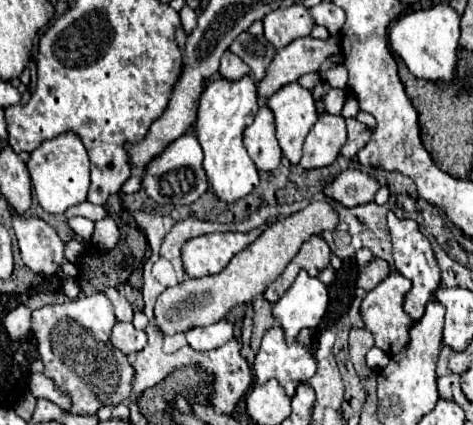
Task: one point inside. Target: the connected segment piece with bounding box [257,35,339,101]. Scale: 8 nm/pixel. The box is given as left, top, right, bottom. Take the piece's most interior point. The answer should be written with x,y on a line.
304,55

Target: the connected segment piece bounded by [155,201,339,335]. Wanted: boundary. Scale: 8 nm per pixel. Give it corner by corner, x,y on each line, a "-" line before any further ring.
311,201
305,209
277,219
247,249
237,253
221,273
203,279
185,279
175,287
165,289
155,303
157,329
163,335
177,335
193,327
207,327
221,321
235,305
251,303
257,295
261,295
283,273
287,263
311,235
321,235
327,229
335,229
337,223
337,213
327,201

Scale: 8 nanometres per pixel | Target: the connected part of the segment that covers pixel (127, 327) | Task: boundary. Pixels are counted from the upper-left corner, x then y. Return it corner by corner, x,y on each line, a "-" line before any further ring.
115,323
111,331
111,343
125,355
141,351
147,345
145,331
137,331
133,323

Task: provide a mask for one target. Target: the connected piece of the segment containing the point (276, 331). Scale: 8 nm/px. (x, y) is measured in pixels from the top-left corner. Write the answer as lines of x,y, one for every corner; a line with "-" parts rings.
279,325
271,327
265,335
263,335
263,341
261,341
261,347
255,355
255,361
253,361
253,375
255,375
255,381
261,385
269,379
277,379
279,383
287,383
287,381
295,381
295,383
301,383
301,381
309,381
313,375
315,375
315,369
317,369
317,363
315,363
315,357
311,355
311,351
301,351
305,347
301,345
293,345
289,347
285,343
285,333

